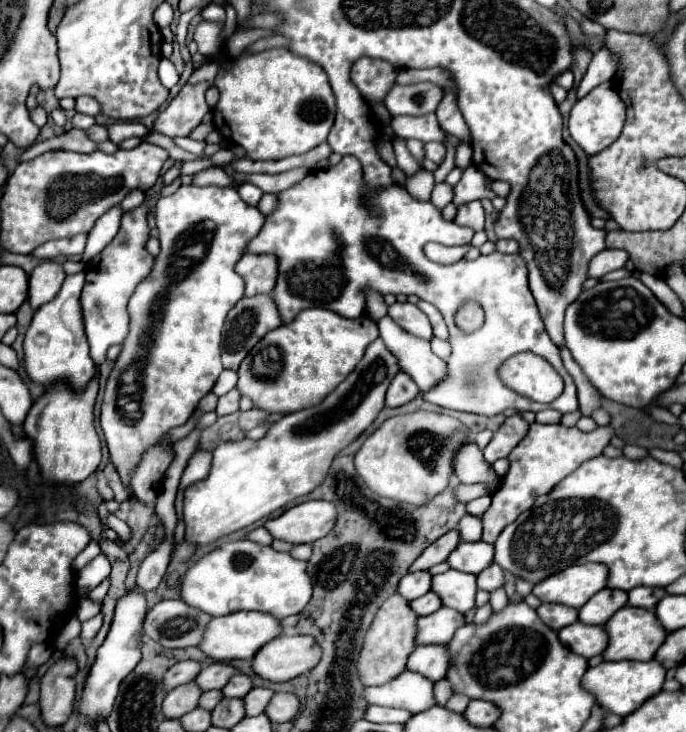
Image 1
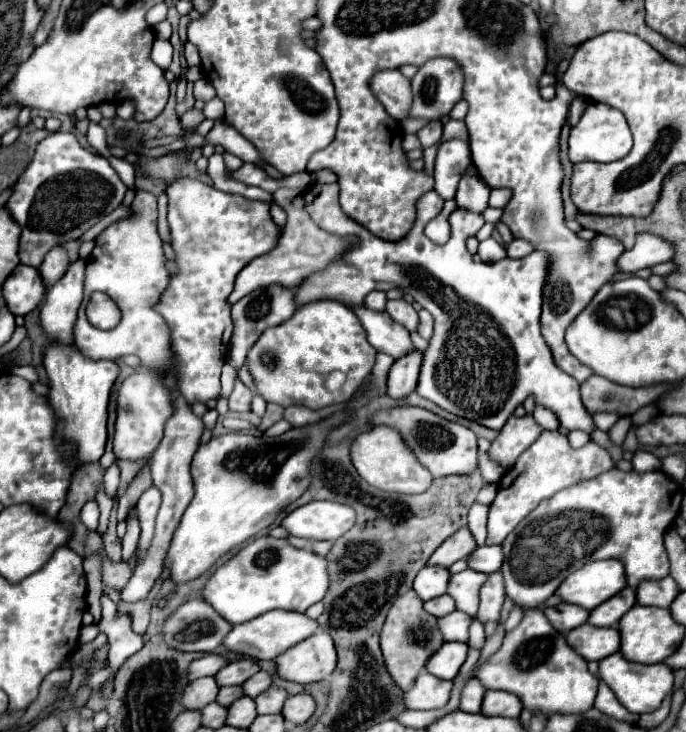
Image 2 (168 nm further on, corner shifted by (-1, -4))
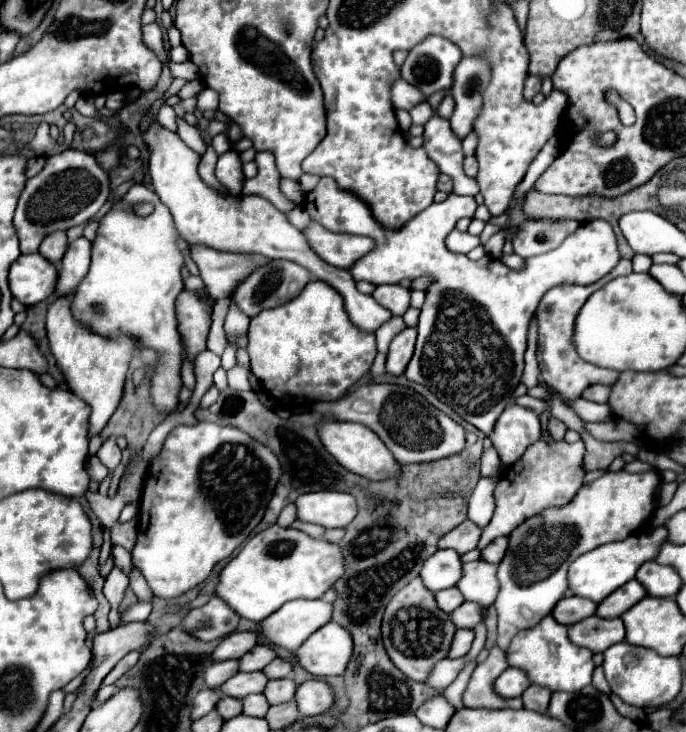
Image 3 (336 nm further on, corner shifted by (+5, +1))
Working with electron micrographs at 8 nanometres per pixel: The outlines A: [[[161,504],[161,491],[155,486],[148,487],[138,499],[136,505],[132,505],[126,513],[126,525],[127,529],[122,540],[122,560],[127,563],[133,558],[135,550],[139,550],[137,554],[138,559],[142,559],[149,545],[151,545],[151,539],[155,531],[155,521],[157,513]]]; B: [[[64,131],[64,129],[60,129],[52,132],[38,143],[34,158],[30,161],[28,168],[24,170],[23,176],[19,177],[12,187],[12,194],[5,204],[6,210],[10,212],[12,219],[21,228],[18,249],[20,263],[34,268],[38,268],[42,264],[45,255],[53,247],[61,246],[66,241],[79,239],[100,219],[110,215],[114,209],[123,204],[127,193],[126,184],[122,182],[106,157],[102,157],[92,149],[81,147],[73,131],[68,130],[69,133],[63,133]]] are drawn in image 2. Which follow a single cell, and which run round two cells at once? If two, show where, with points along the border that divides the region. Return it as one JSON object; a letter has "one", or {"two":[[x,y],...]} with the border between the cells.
{"A":{"two":[[136,505],[140,525],[138,548]]},"B":"one"}

